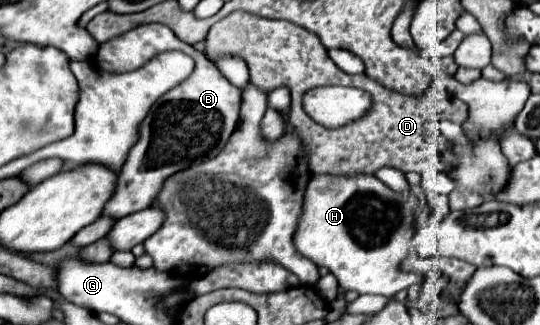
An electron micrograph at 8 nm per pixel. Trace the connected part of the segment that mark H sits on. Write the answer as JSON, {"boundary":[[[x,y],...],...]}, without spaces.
{"boundary":[[[314,175],[304,191],[304,209],[294,233],[294,247],[316,267],[330,269],[344,291],[394,297],[398,291],[422,281],[420,275],[398,269],[408,253],[416,221],[416,203],[388,189],[374,175]]]}

